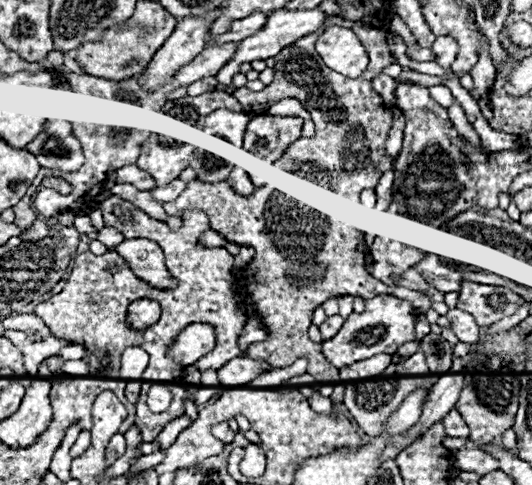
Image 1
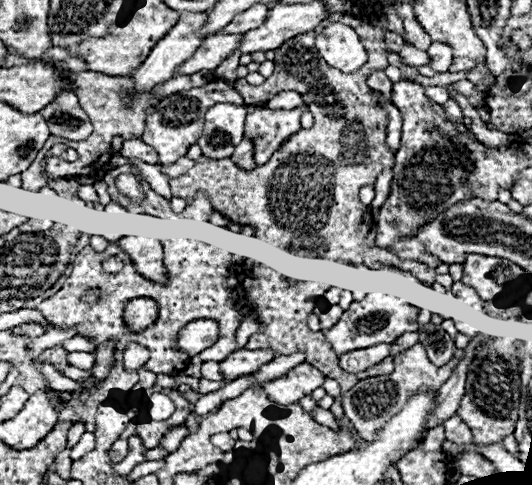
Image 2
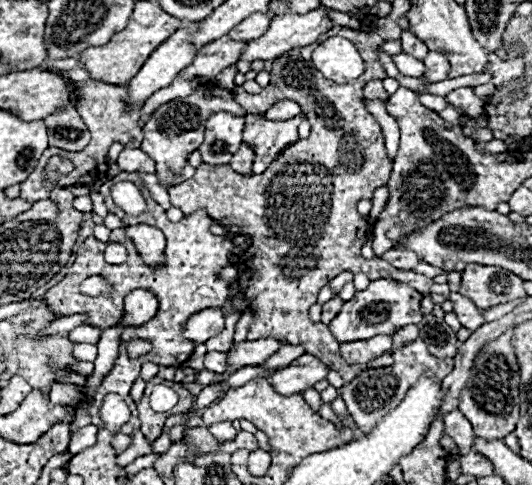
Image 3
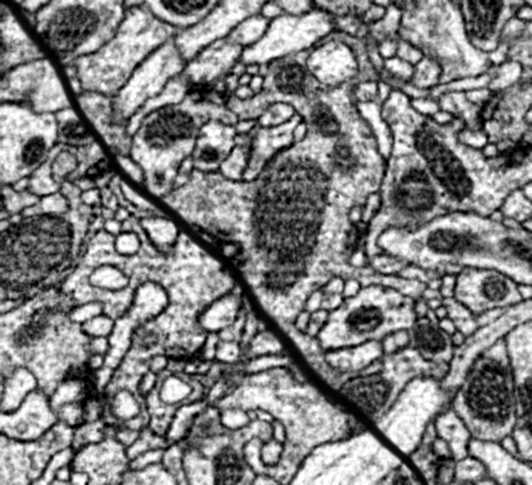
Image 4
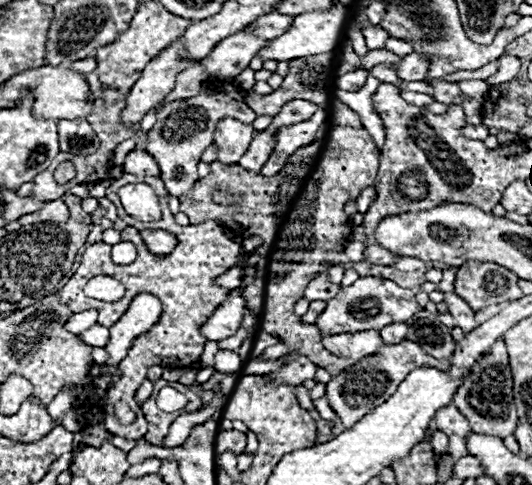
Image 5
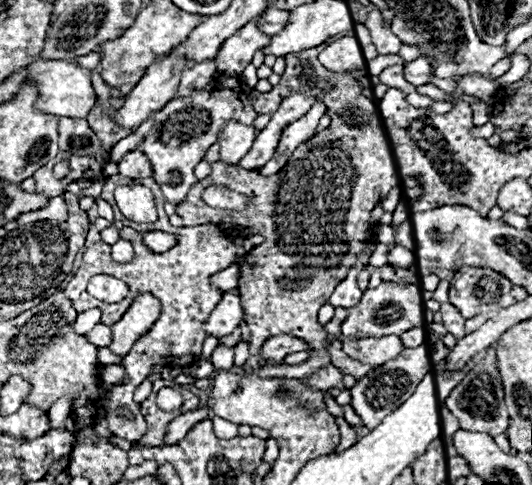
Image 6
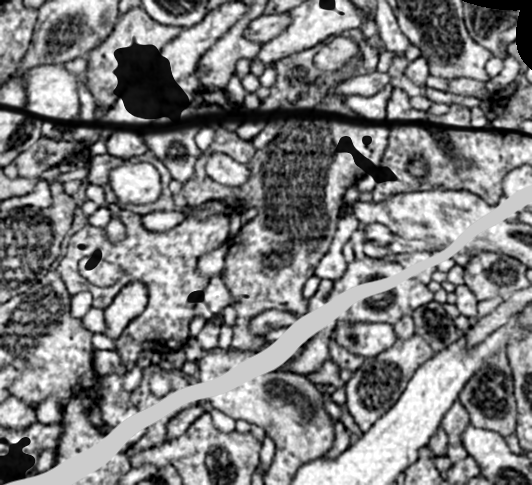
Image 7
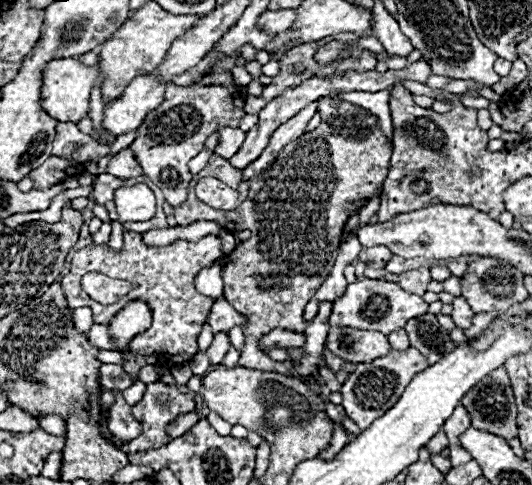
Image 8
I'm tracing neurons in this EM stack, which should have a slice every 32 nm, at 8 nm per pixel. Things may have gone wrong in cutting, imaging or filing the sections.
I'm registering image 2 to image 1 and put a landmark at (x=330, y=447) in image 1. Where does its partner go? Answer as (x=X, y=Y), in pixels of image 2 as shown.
(x=330, y=455)

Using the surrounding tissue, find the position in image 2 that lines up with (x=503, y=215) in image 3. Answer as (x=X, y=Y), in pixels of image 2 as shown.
(x=505, y=205)

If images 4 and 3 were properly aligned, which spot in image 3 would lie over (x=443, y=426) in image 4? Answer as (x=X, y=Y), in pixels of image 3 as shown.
(x=449, y=422)

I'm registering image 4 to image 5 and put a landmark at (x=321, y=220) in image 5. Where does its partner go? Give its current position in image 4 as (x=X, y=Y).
(x=325, y=229)

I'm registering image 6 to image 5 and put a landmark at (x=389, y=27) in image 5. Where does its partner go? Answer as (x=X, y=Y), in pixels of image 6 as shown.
(x=400, y=32)

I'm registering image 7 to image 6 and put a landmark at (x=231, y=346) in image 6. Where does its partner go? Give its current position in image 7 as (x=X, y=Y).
(x=216, y=328)

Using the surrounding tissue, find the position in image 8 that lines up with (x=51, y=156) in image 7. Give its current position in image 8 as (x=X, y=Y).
(x=62, y=172)

